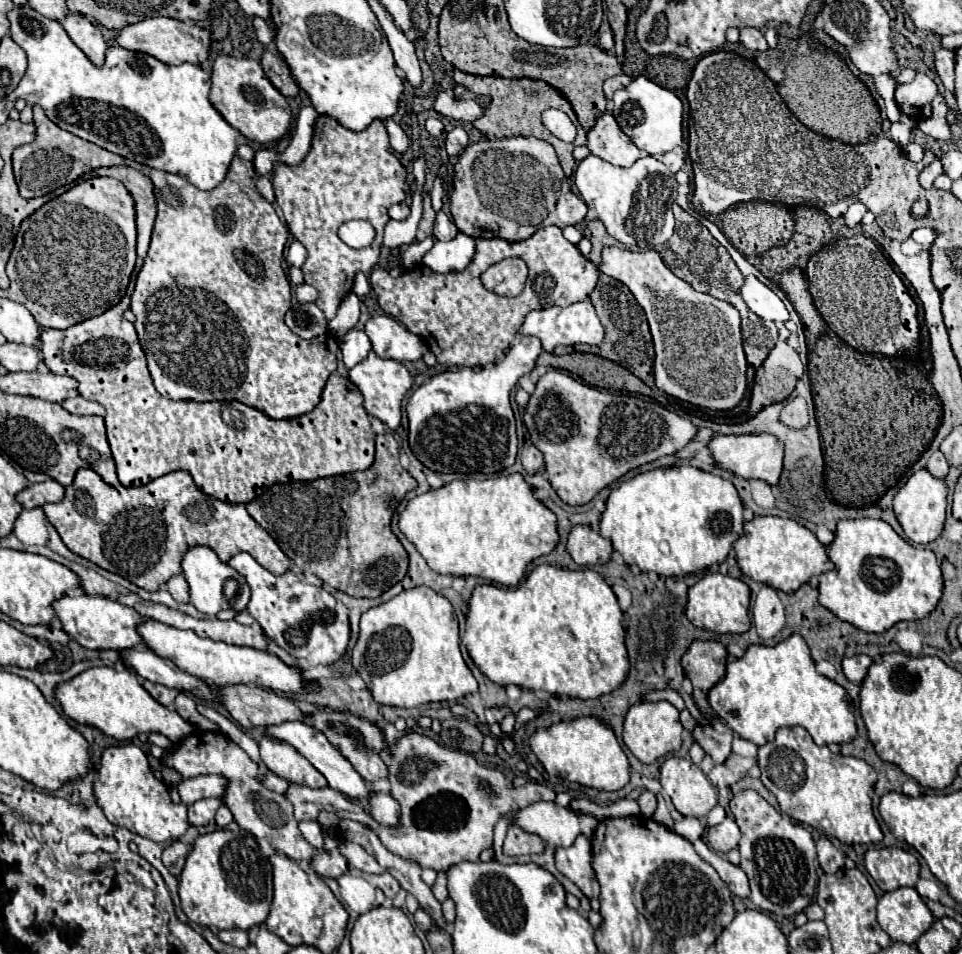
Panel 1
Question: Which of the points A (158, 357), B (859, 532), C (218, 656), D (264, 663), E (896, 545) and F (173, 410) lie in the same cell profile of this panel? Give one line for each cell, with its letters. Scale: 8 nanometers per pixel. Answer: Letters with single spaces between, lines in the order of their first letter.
A
B E
C D
F

